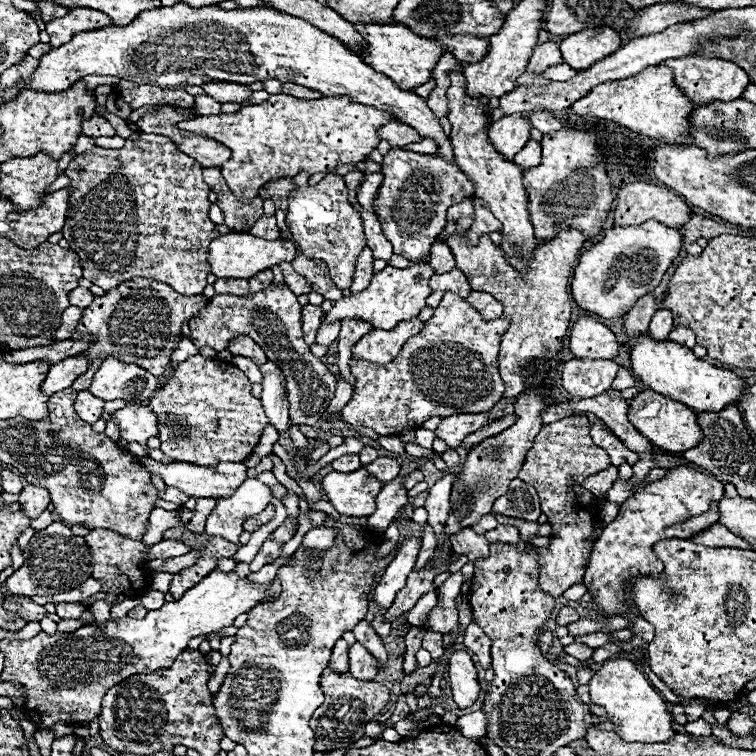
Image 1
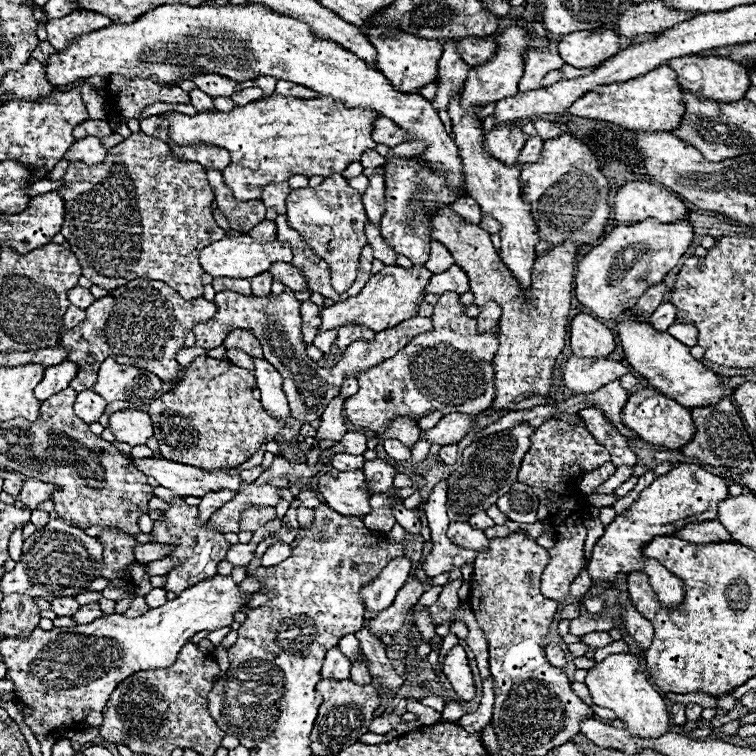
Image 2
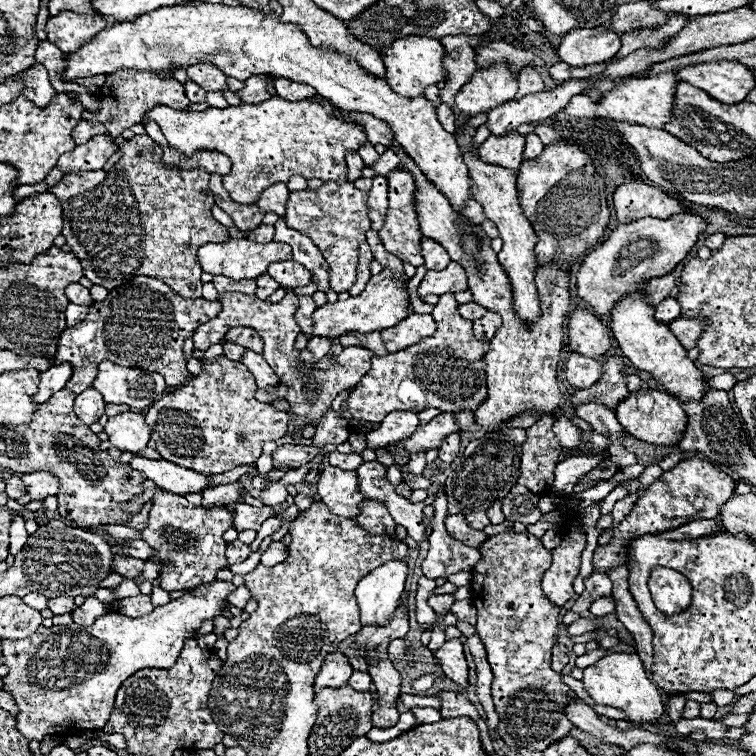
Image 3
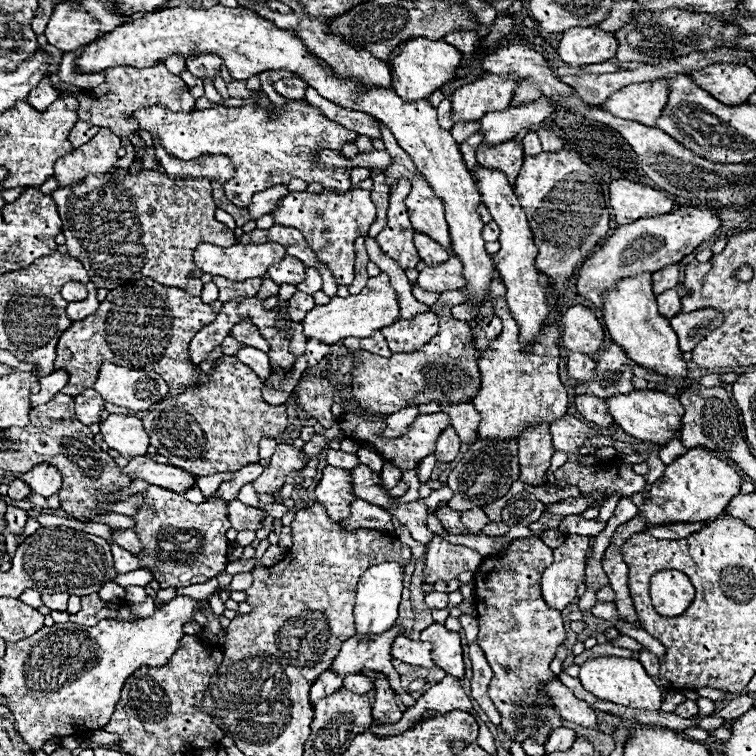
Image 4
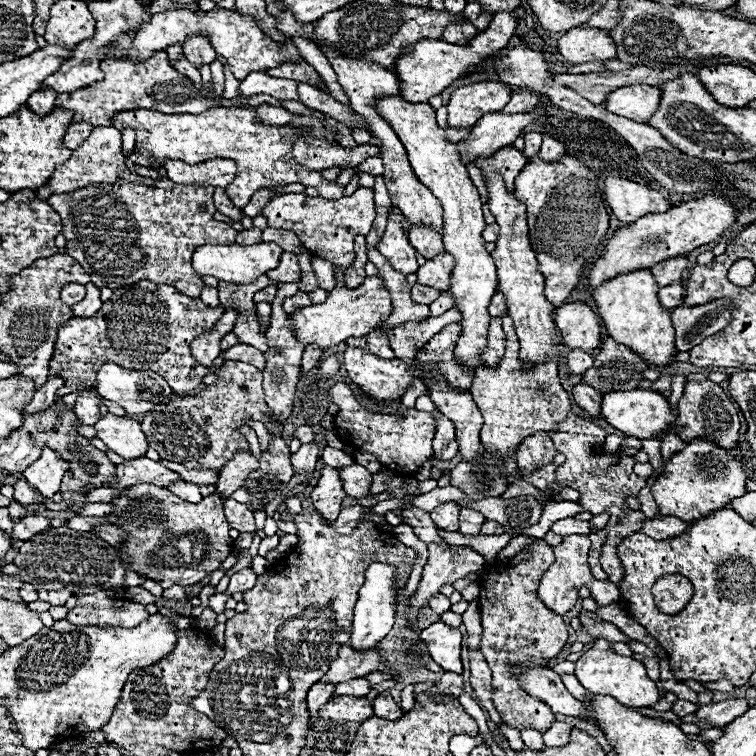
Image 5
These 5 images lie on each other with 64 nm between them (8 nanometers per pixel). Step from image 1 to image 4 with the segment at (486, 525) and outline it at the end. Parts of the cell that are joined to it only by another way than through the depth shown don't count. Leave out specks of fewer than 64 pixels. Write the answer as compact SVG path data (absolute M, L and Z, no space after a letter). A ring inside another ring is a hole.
M474 508L474 510L464 510L462 512L462 524L470 534L480 534L482 526L486 526L490 520L488 516L482 512L482 508Z

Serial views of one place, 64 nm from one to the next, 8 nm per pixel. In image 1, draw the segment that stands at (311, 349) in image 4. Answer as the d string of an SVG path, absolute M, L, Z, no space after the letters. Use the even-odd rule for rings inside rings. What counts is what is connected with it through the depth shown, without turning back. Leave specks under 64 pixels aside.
M322 324L318 330L318 336L316 336L316 344L330 346L336 340L338 332L340 332L340 324Z

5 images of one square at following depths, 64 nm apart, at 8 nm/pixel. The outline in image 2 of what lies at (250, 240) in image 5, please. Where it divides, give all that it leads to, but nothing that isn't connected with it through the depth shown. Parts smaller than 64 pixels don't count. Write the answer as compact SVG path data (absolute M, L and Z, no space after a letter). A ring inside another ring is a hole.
M262 220L262 224L258 224L256 228L252 228L248 232L248 236L254 238L254 240L272 242L272 240L276 240L276 224L274 222L268 222L268 220Z

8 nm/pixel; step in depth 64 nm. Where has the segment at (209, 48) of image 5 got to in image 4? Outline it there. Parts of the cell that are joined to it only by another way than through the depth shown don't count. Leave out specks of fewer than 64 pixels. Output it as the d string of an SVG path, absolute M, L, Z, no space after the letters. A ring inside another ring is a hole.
M200 54L200 56L188 56L186 66L198 78L204 78L204 76L214 78L214 72L216 68L222 66L222 60L216 54Z

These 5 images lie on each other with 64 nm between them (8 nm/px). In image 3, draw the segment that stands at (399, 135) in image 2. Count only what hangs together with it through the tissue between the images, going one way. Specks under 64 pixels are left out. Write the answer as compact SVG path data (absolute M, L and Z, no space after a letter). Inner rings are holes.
M314 94L312 100L316 100L318 104L322 104L324 110L330 112L332 116L336 116L336 118L340 118L340 120L346 120L346 122L352 122L352 124L358 124L358 126L364 130L364 134L368 136L368 142L370 142L370 144L384 144L384 146L390 144L390 140L392 140L392 130L390 130L388 124L384 124L384 122L378 120L376 116L372 116L372 114L358 114L358 112L354 112L354 114L352 114L352 112L342 112L342 110L334 108L328 100L324 100L324 98L318 96L318 94Z

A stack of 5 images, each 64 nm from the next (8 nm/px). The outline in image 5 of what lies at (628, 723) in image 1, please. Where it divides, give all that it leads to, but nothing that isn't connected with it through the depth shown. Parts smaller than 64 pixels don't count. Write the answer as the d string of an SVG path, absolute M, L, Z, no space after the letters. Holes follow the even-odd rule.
M598 640L590 650L582 654L580 660L576 660L576 672L574 676L580 680L580 684L592 692L592 694L606 694L614 696L622 704L630 704L636 708L646 708L652 706L658 698L660 692L656 684L646 676L646 668L642 662L630 658L630 656L620 656L610 648L607 640Z

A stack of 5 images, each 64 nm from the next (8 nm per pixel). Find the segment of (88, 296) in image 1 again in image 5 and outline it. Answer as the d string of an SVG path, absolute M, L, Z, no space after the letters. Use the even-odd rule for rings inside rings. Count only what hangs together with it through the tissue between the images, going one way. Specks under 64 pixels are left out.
M66 284L62 288L62 302L68 306L82 302L84 296L86 296L86 288L82 284Z

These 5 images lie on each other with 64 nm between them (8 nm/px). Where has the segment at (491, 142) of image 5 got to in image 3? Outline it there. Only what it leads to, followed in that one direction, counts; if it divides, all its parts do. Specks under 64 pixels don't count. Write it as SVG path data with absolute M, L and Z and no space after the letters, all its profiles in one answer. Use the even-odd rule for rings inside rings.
M566 80L560 84L560 88L548 92L540 92L536 96L524 96L522 100L510 100L508 104L502 104L500 108L494 108L488 112L486 126L490 134L504 136L512 130L516 130L520 124L540 124L548 116L562 110L572 96L580 94L588 88L588 82L584 80Z

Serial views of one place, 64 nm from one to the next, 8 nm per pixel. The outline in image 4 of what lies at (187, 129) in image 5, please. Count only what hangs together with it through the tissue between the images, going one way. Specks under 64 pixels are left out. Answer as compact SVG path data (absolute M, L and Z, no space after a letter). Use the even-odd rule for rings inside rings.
M300 100L288 102L288 106L276 106L276 118L270 118L268 108L262 108L258 104L248 104L242 108L216 106L216 108L206 108L206 110L198 110L198 112L168 112L166 108L150 106L150 108L140 108L134 114L134 120L138 120L140 130L146 130L152 136L156 136L160 140L160 144L164 146L164 150L170 156L176 156L180 160L196 160L200 156L216 156L216 154L224 154L224 156L232 158L232 162L236 166L236 176L224 186L224 190L226 190L228 200L232 204L236 204L238 208L246 208L256 192L272 188L276 184L288 184L294 178L302 178L308 184L320 182L320 184L324 184L324 188L328 192L334 192L334 194L344 194L350 188L350 170L346 170L346 168L320 170L320 168L316 168L314 156L316 156L316 152L320 152L324 148L340 150L344 142L354 142L358 134L340 128L340 124L328 120L318 108L312 108Z

